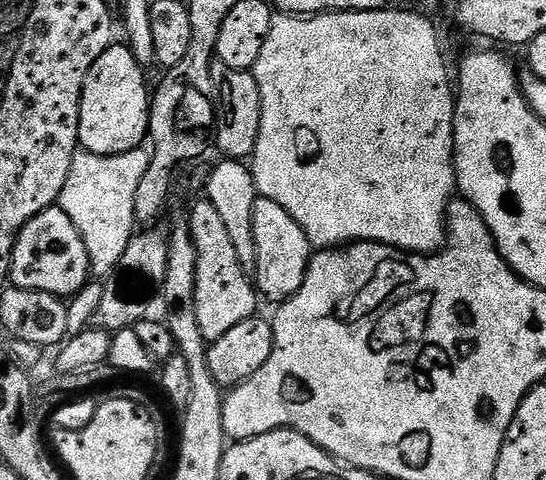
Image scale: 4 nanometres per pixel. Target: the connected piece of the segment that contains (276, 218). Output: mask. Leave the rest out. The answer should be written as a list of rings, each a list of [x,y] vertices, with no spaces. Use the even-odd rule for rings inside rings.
[[[256,197],[253,204],[253,232],[257,244],[257,264],[253,271],[257,290],[271,302],[282,304],[290,302],[291,298],[301,288],[305,280],[307,265],[311,263],[313,247],[305,236],[301,224],[281,208],[281,204],[273,204],[273,200]]]

